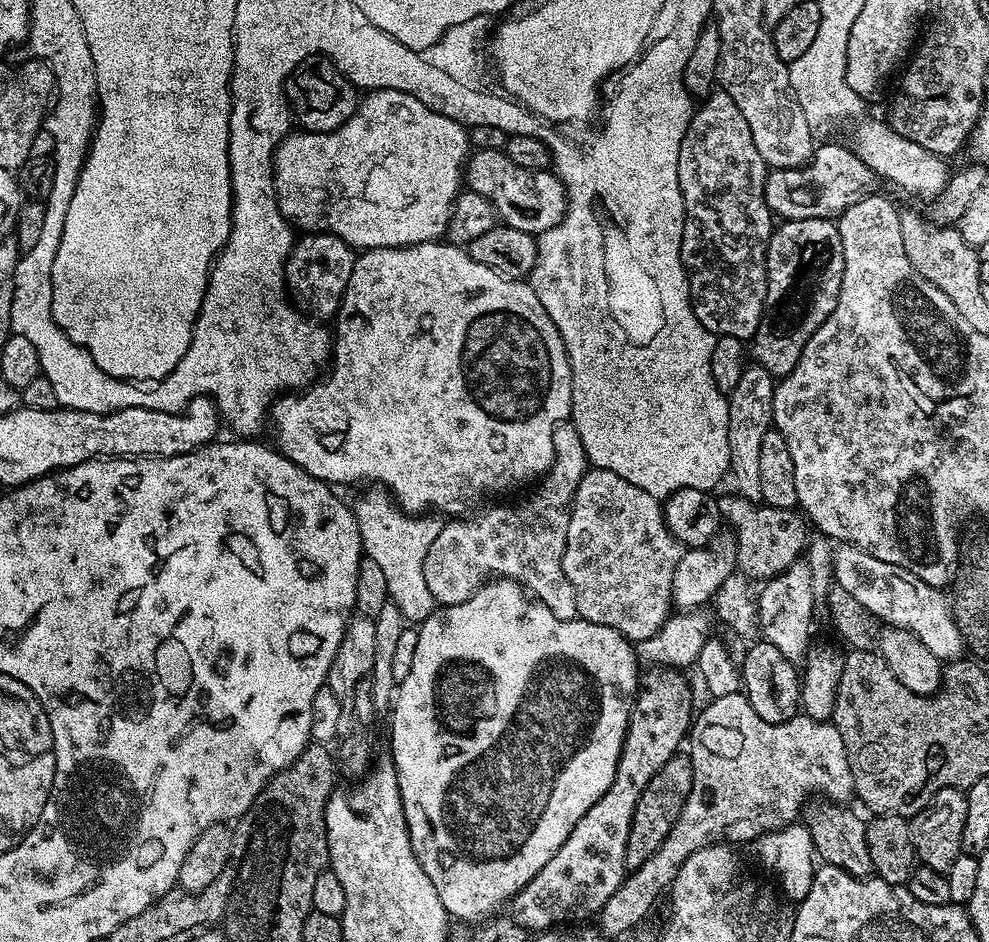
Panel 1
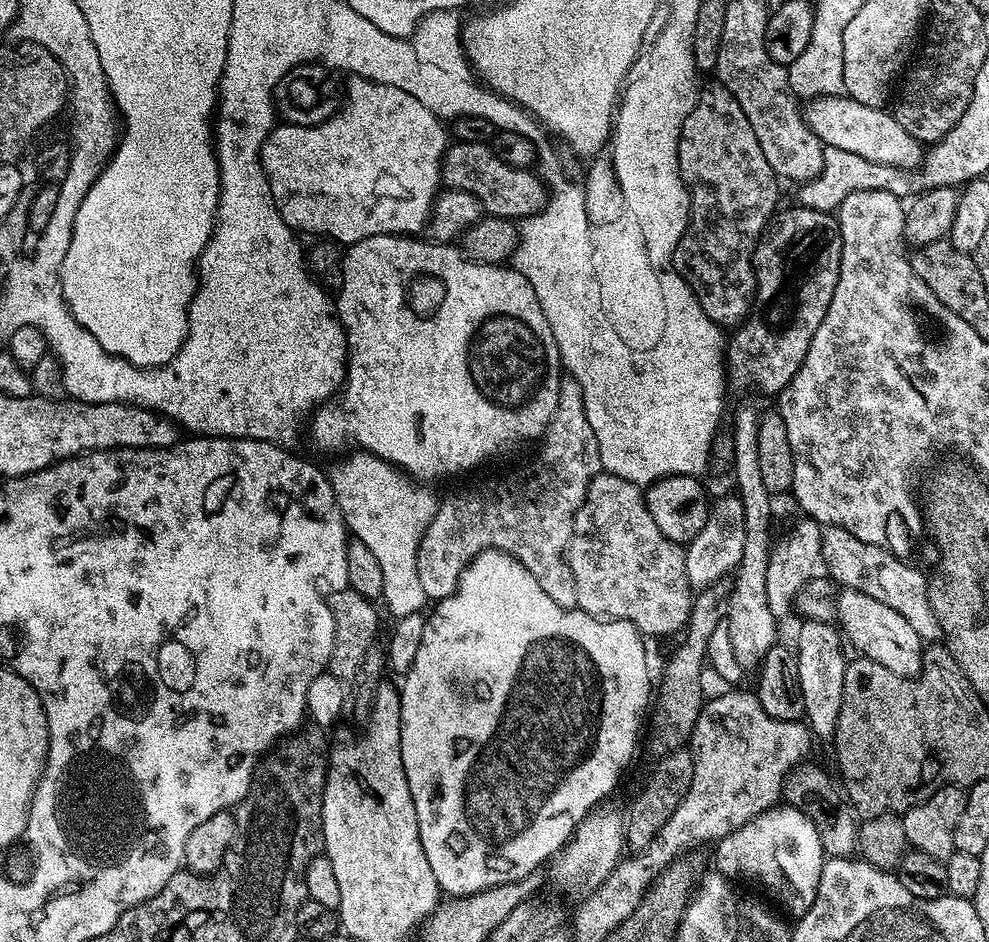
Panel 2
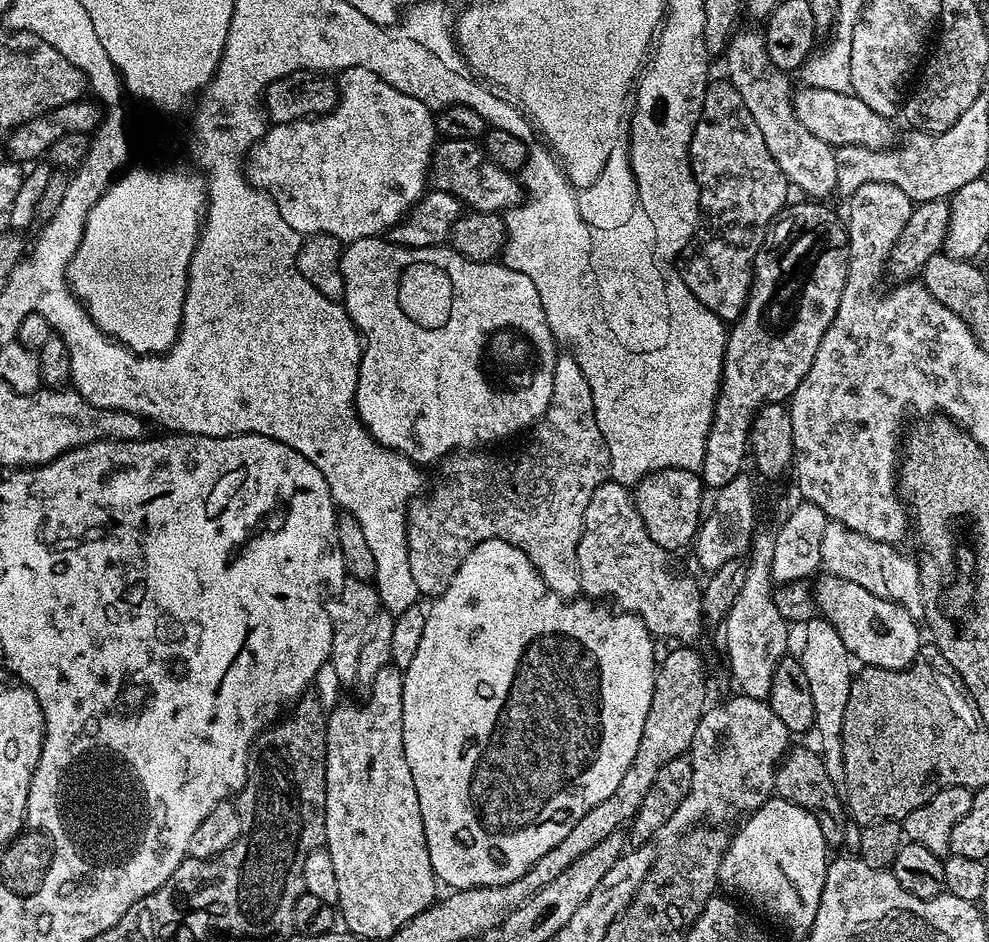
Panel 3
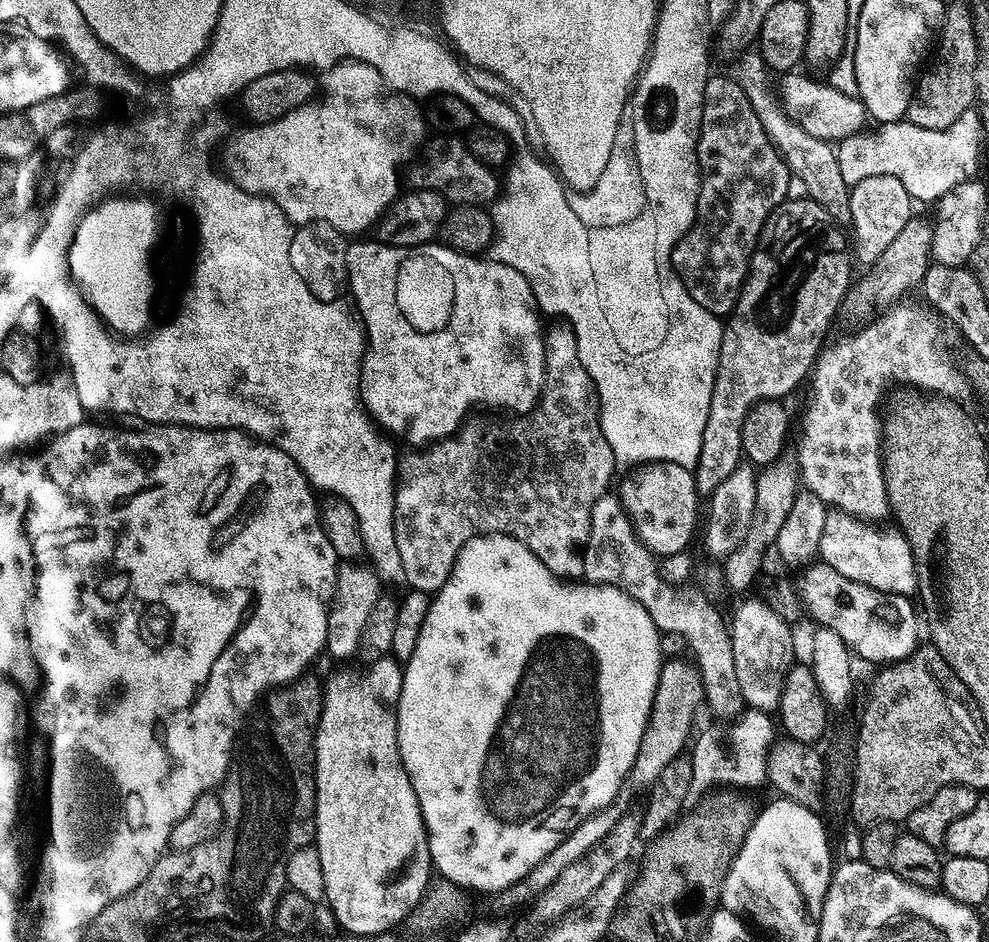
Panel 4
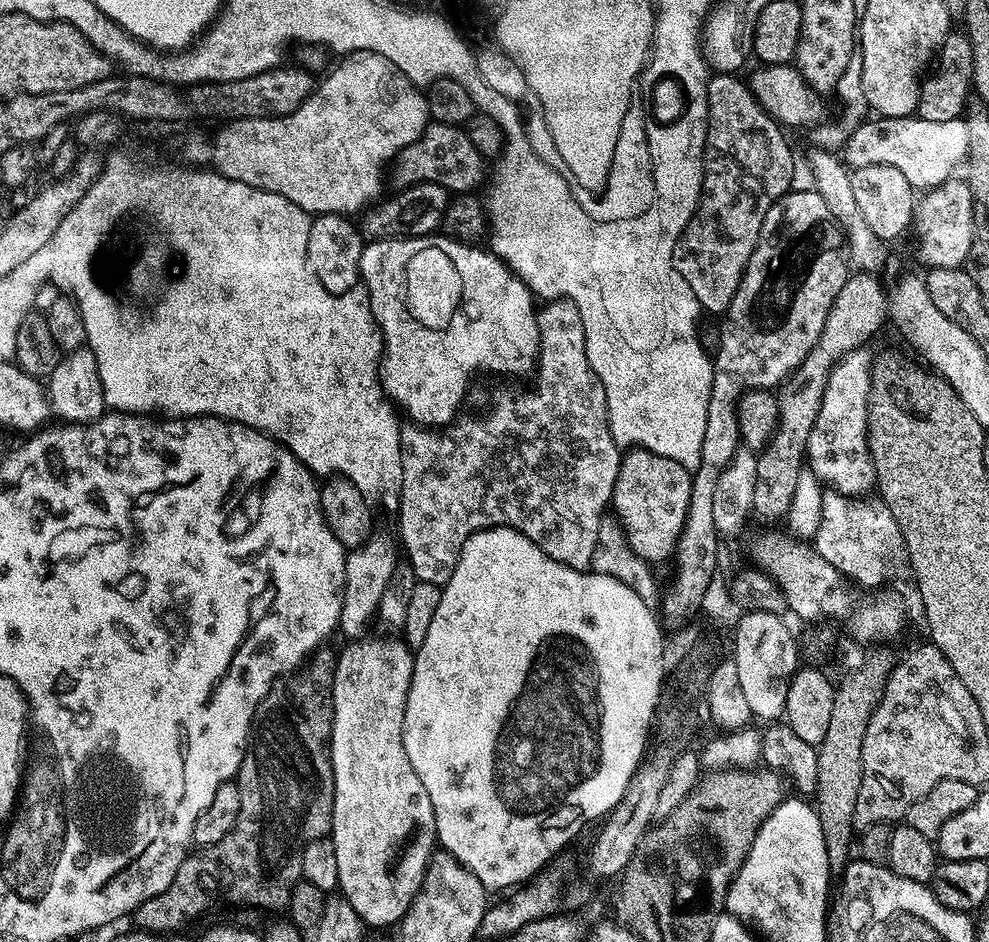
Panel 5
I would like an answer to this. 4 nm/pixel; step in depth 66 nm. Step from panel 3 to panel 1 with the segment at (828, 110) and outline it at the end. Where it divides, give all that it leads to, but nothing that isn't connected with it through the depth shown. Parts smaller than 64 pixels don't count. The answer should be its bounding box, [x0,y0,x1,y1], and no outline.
[850,119,950,201]

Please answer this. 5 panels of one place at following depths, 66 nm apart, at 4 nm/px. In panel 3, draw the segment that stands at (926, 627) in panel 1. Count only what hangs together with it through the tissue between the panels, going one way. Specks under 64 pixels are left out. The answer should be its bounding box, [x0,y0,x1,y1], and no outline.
[821,522,924,618]

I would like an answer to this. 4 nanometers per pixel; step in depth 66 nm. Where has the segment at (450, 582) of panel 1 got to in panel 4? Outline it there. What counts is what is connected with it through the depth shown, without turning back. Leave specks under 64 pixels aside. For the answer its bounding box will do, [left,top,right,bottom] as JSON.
[394,322,618,594]

